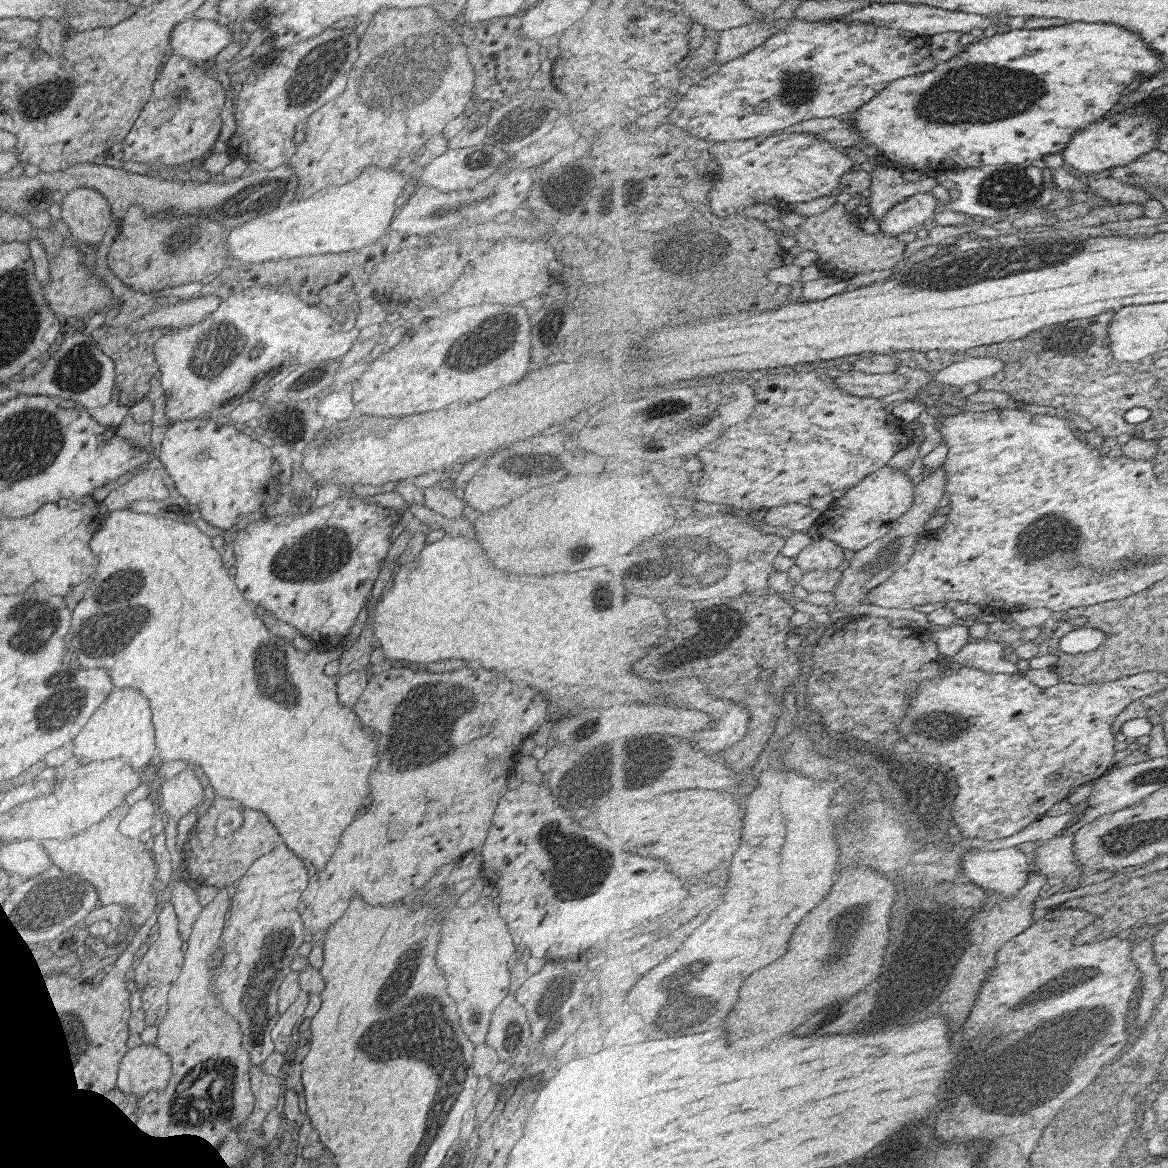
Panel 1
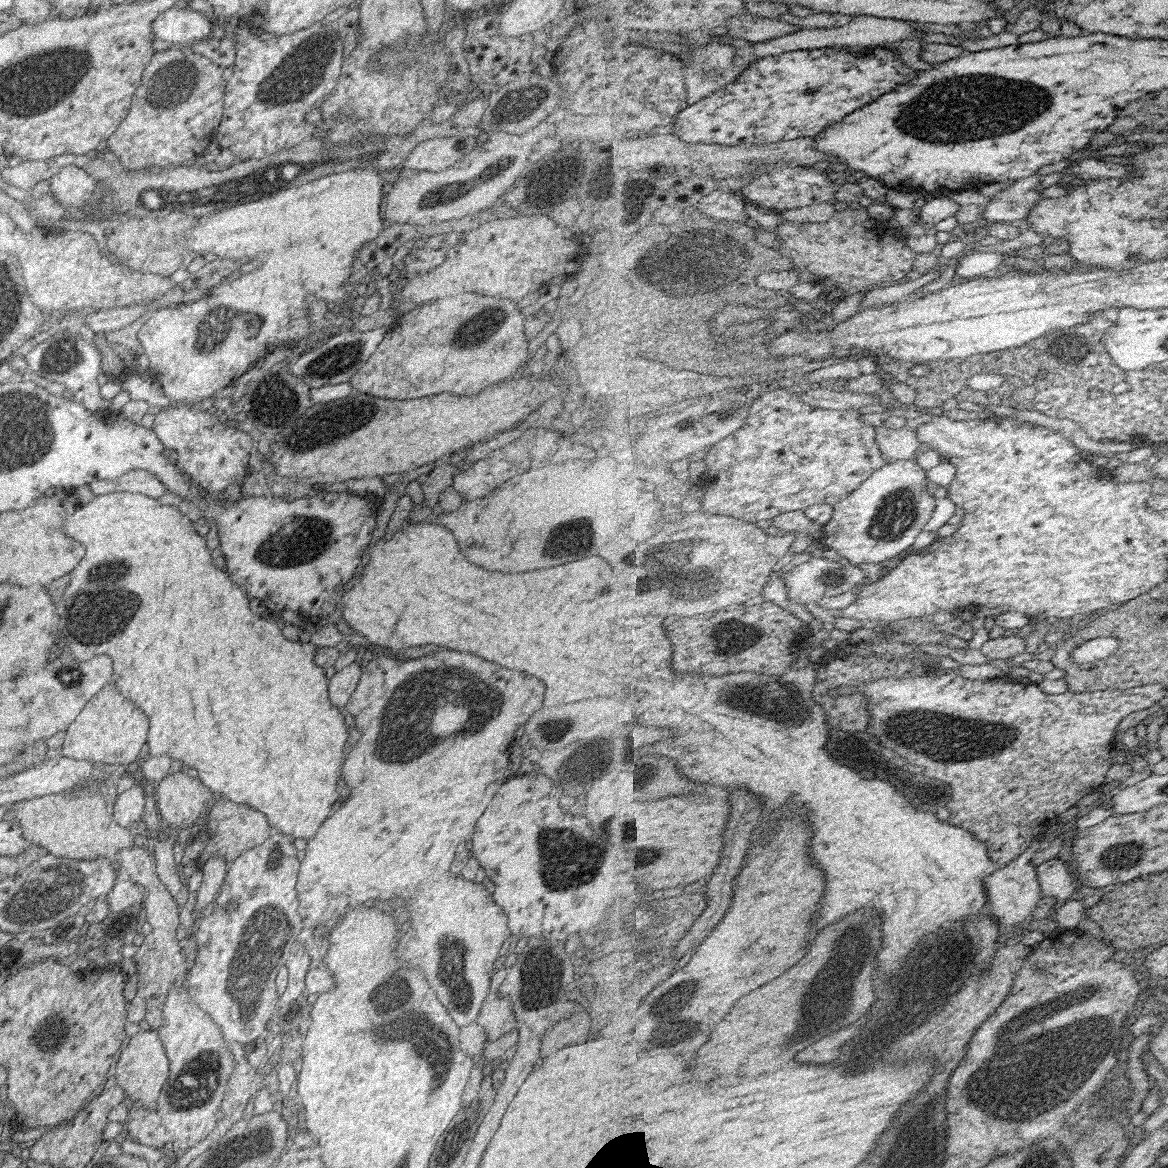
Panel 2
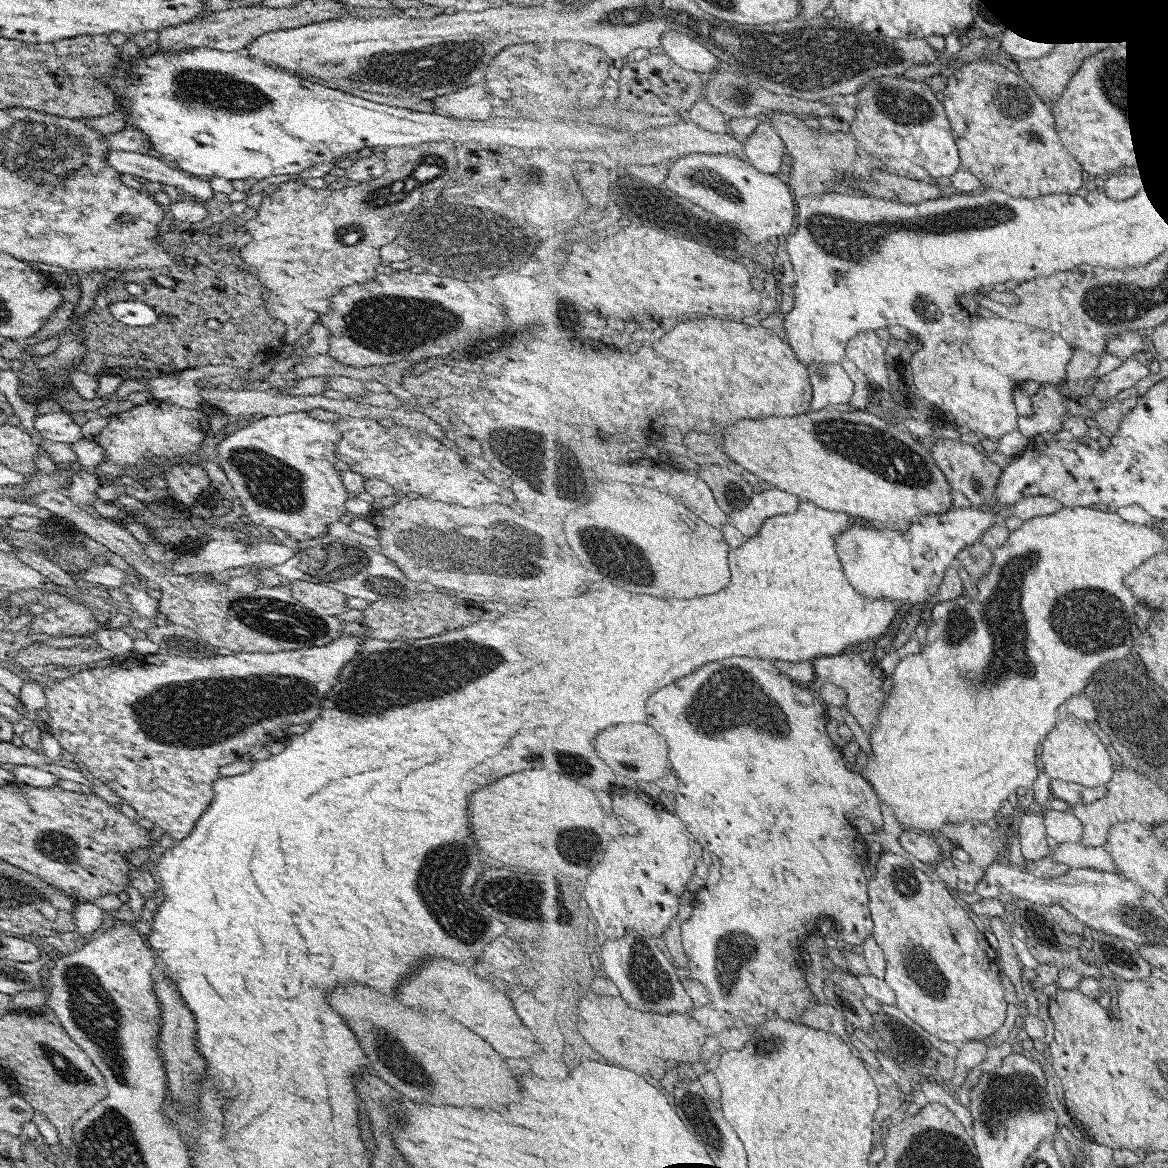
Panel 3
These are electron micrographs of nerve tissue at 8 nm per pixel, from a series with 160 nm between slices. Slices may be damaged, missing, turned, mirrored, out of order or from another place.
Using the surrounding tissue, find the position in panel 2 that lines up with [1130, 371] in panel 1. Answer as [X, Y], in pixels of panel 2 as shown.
[1130, 385]

